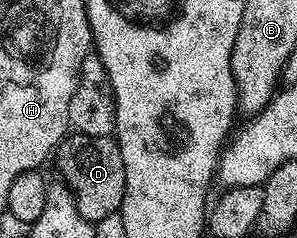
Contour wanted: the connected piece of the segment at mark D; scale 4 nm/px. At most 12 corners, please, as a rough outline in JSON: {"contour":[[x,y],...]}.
{"contour":[[68,134],[54,152],[78,214],[119,213],[126,190],[112,136]]}

